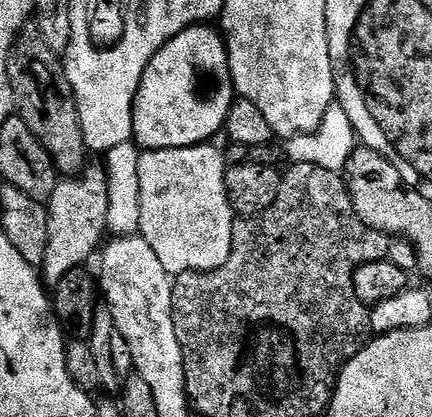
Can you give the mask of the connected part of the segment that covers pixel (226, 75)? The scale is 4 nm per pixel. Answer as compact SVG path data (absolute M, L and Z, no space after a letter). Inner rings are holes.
M205 23L194 24L182 32L170 37L148 62L144 74L140 78L138 93L134 99L134 134L139 149L152 148L187 148L193 144L205 144L213 141L217 132L226 127L228 110L233 106L236 93L230 59L226 53L226 41L221 31L206 28Z

